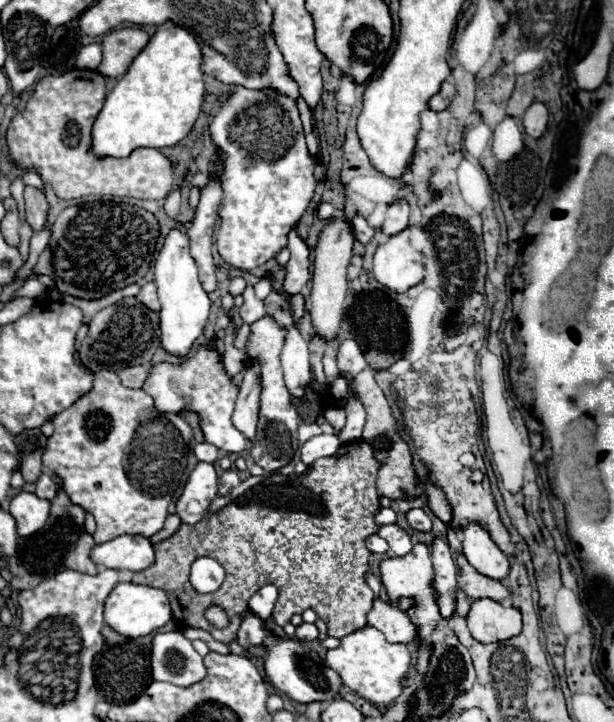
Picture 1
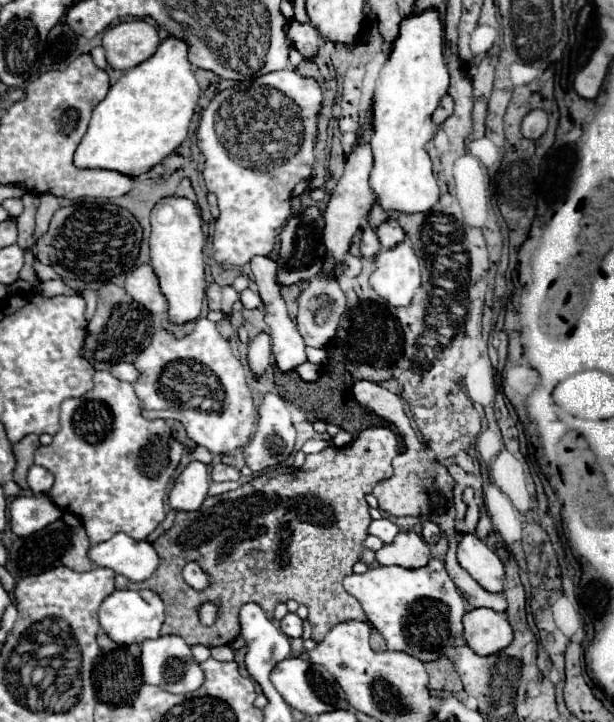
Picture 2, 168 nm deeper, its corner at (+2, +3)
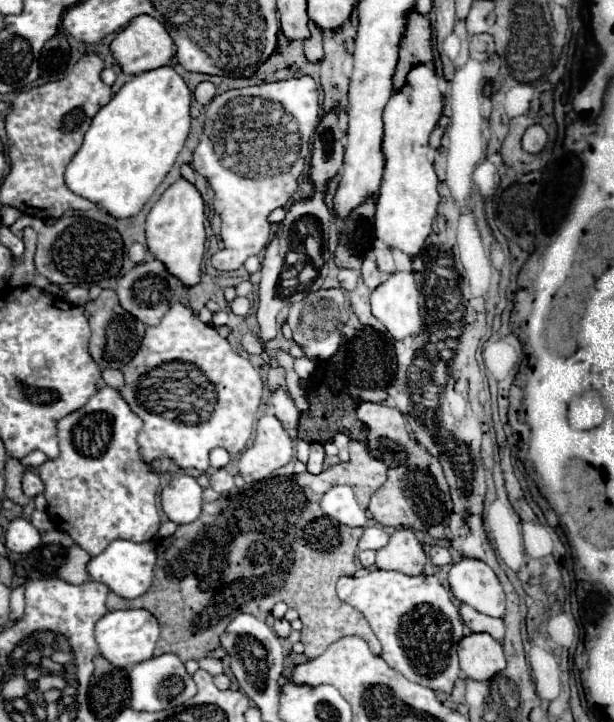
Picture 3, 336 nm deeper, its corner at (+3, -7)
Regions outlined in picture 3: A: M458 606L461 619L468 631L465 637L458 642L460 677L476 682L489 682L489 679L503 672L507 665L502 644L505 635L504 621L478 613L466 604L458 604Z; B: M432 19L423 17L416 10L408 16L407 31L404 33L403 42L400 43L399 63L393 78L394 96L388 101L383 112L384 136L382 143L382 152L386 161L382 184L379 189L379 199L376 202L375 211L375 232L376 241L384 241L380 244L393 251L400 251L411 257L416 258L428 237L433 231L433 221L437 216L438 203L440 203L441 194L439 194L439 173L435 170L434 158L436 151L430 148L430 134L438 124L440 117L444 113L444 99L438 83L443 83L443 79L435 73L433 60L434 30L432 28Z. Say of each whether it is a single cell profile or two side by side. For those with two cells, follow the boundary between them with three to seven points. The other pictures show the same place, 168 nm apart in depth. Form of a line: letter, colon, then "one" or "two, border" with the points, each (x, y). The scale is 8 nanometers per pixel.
A: two, border (468, 633), (486, 633), (501, 643)
B: two, border (432, 64), (423, 63), (415, 66), (406, 75), (403, 87), (395, 92)

